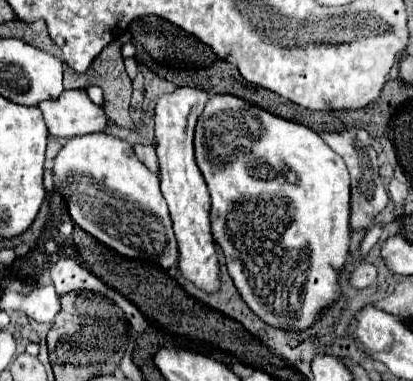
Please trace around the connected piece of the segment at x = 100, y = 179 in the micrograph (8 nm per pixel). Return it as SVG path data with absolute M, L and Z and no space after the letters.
M103 131L69 139L55 157L53 177L63 201L67 203L71 221L79 225L85 233L91 233L95 239L99 239L107 247L131 259L151 261L151 263L161 265L163 269L169 269L177 263L179 259L177 241L171 229L167 203L159 191L159 179L135 157L133 147L125 139L103 133Z

